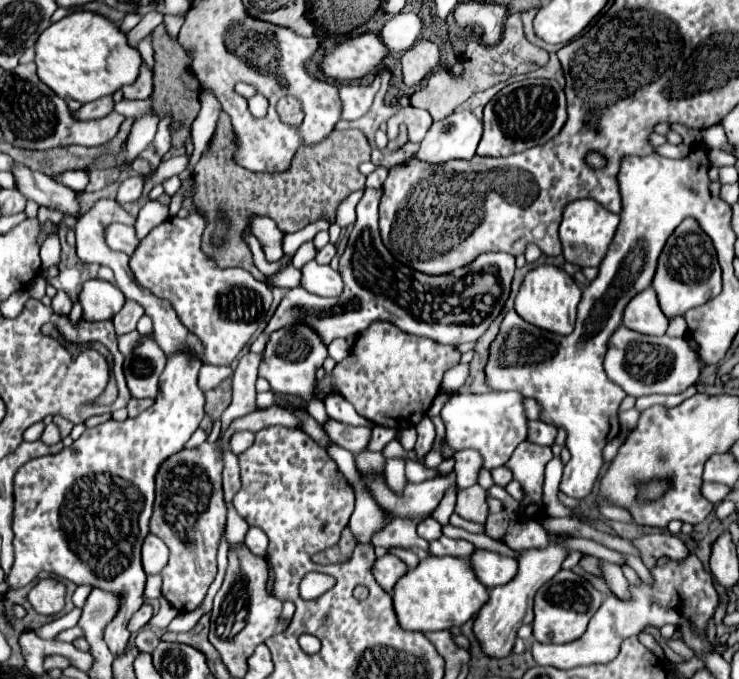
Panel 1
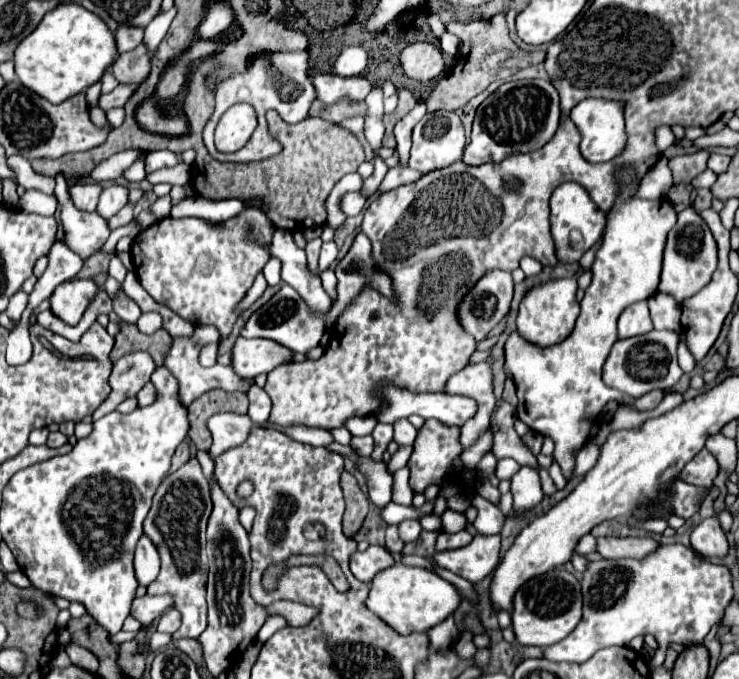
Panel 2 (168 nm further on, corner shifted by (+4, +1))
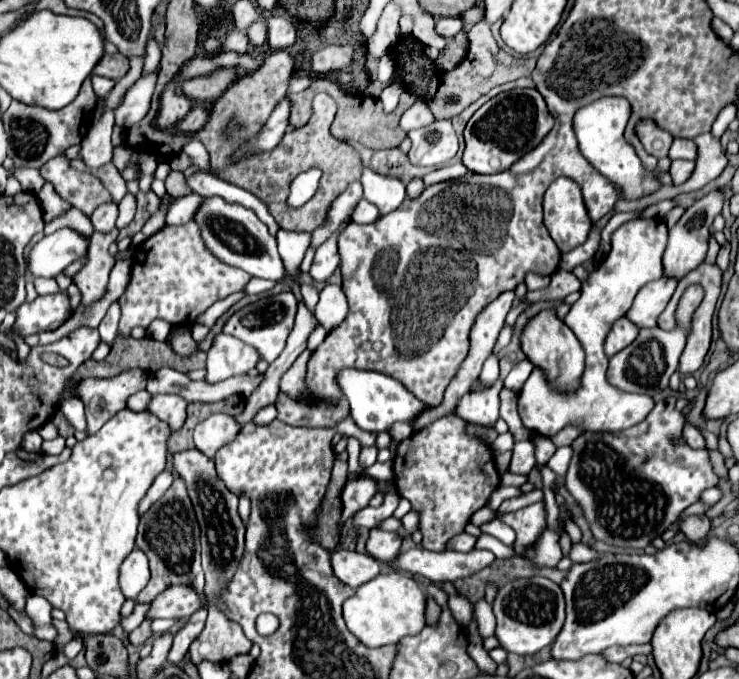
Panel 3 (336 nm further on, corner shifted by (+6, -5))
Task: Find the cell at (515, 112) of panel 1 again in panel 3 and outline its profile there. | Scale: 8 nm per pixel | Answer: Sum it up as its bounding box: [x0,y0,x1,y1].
[462,89,554,173]

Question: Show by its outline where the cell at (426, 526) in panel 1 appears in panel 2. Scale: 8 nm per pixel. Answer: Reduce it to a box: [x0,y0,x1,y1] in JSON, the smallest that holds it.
[398,519,422,543]

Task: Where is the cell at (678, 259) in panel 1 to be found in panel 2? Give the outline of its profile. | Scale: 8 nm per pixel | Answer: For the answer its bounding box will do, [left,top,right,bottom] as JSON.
[658,207,716,303]

